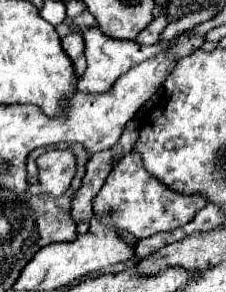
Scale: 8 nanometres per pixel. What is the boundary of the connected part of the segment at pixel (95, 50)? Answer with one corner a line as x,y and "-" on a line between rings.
92,28
84,34
84,42
86,42
84,56
88,60
88,66
86,66
86,72
78,78
78,90
86,92
86,94
108,92
114,86
114,80
118,80
118,76
122,76
122,72
128,72
130,68
134,68
134,64
138,64
142,60
148,60
148,58
154,58
154,56
162,54
166,48
173,46
176,41
177,39
172,39
171,41
154,44
154,46
142,46
142,44
130,42
130,40
122,42
122,40
108,38
98,28

